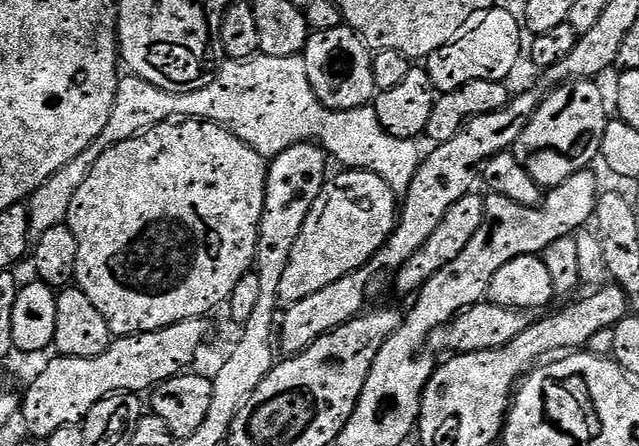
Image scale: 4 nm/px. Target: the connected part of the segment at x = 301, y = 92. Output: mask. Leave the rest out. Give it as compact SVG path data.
M259 53L255 58L248 58L245 62L228 60L221 65L214 80L210 80L210 84L206 84L206 88L198 88L194 92L182 92L181 94L166 92L135 76L124 76L121 77L118 92L114 96L114 112L110 112L110 120L106 120L106 128L102 128L102 136L98 136L98 140L94 140L94 144L90 144L90 148L86 148L86 152L78 152L78 156L74 156L74 160L70 160L70 164L58 168L58 172L54 172L54 176L50 176L50 180L43 182L27 199L32 238L38 239L42 236L42 232L50 232L50 228L58 228L67 223L70 200L74 200L78 188L82 188L83 182L86 181L86 176L90 176L90 168L94 168L94 164L98 164L100 157L110 147L122 144L139 134L145 134L147 130L161 126L163 122L190 118L199 118L202 122L213 122L224 127L234 136L238 136L238 140L242 140L247 146L254 148L254 152L258 152L265 160L278 157L282 152L286 152L286 148L299 142L315 142L323 146L325 154L331 156L335 161L337 158L342 164L341 167L350 170L369 170L382 176L382 180L386 180L386 184L390 184L390 188L397 196L408 193L422 161L422 153L420 154L419 148L416 147L417 143L413 139L390 136L390 132L386 132L386 128L382 128L376 115L375 105L369 104L362 108L350 108L349 110L331 110L323 106L318 100L318 96L314 96L314 88L310 88L310 80L306 76L306 64L303 57L300 56L283 58Z

